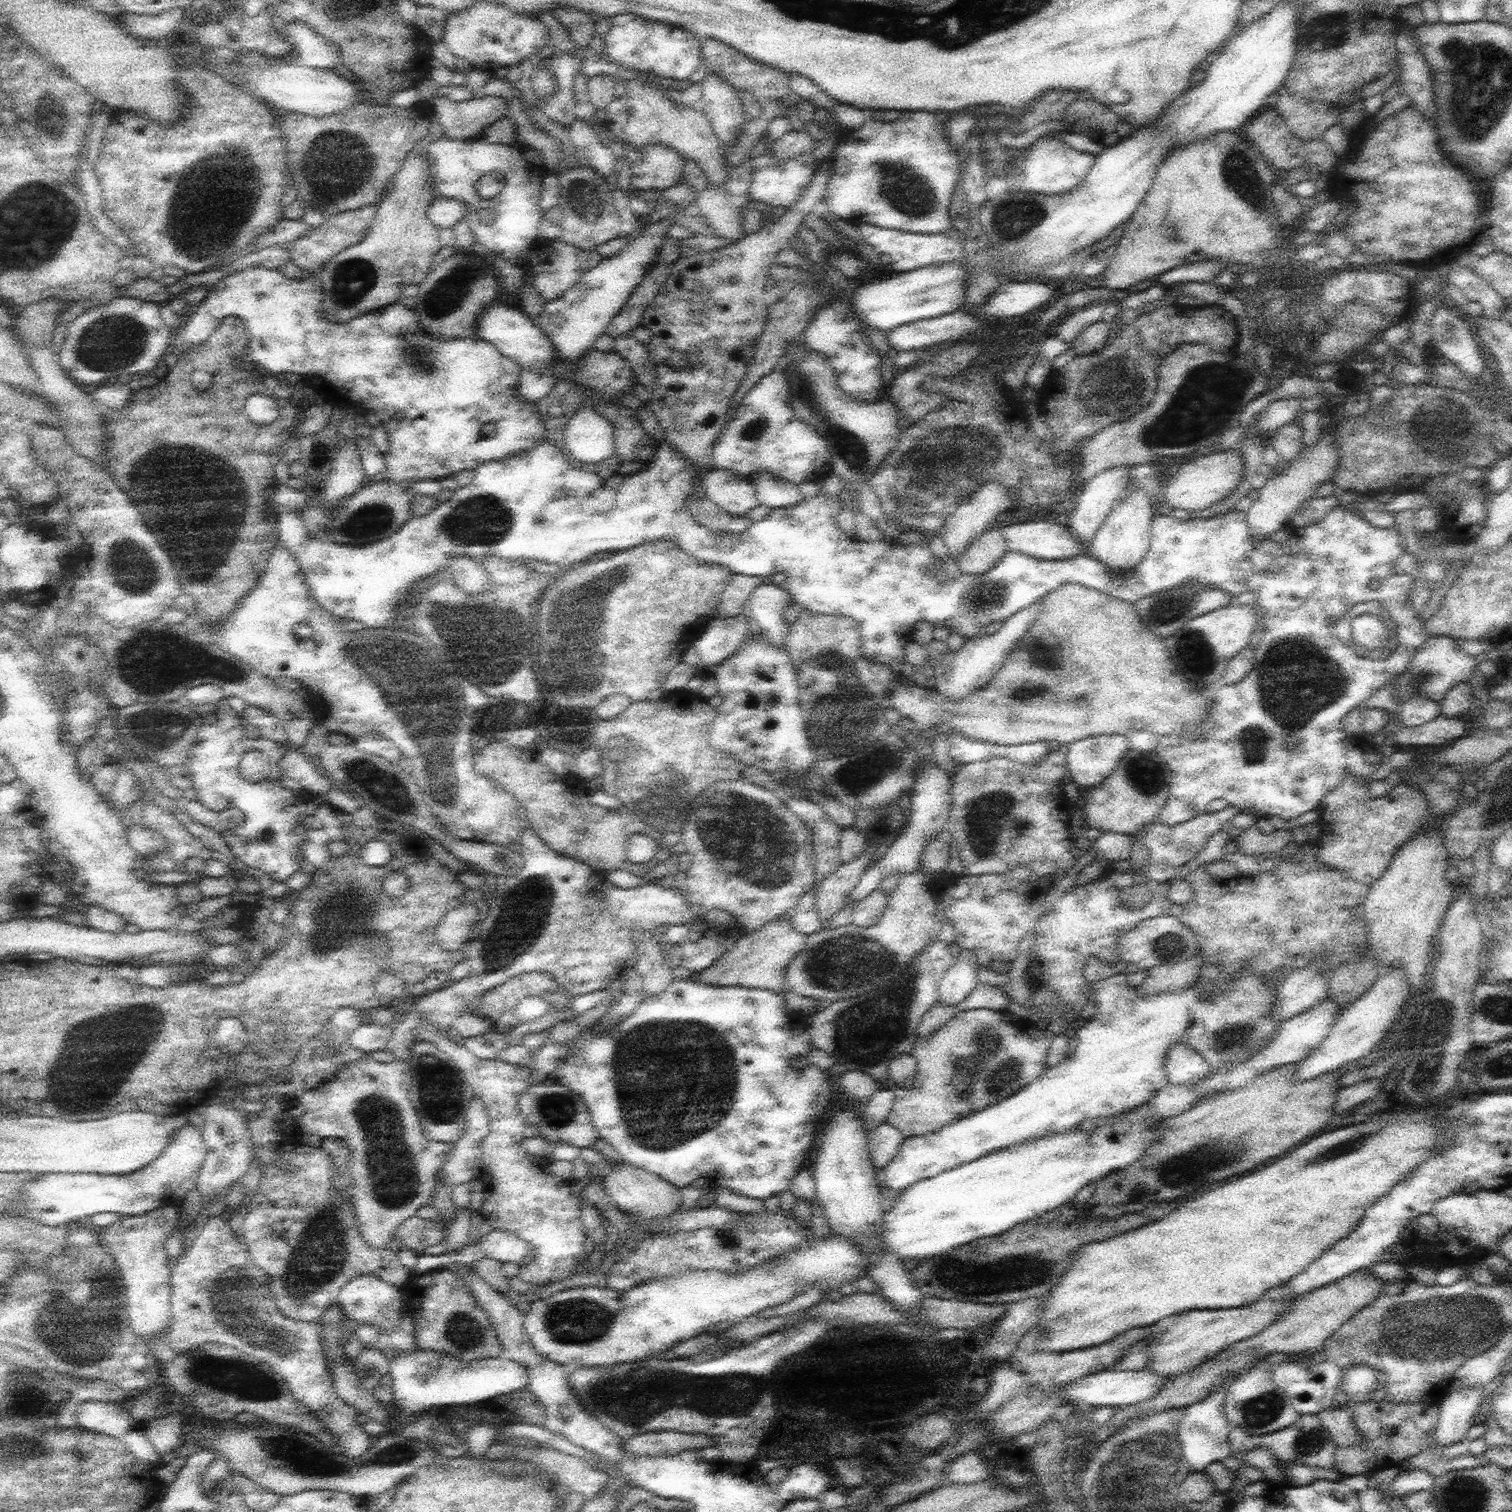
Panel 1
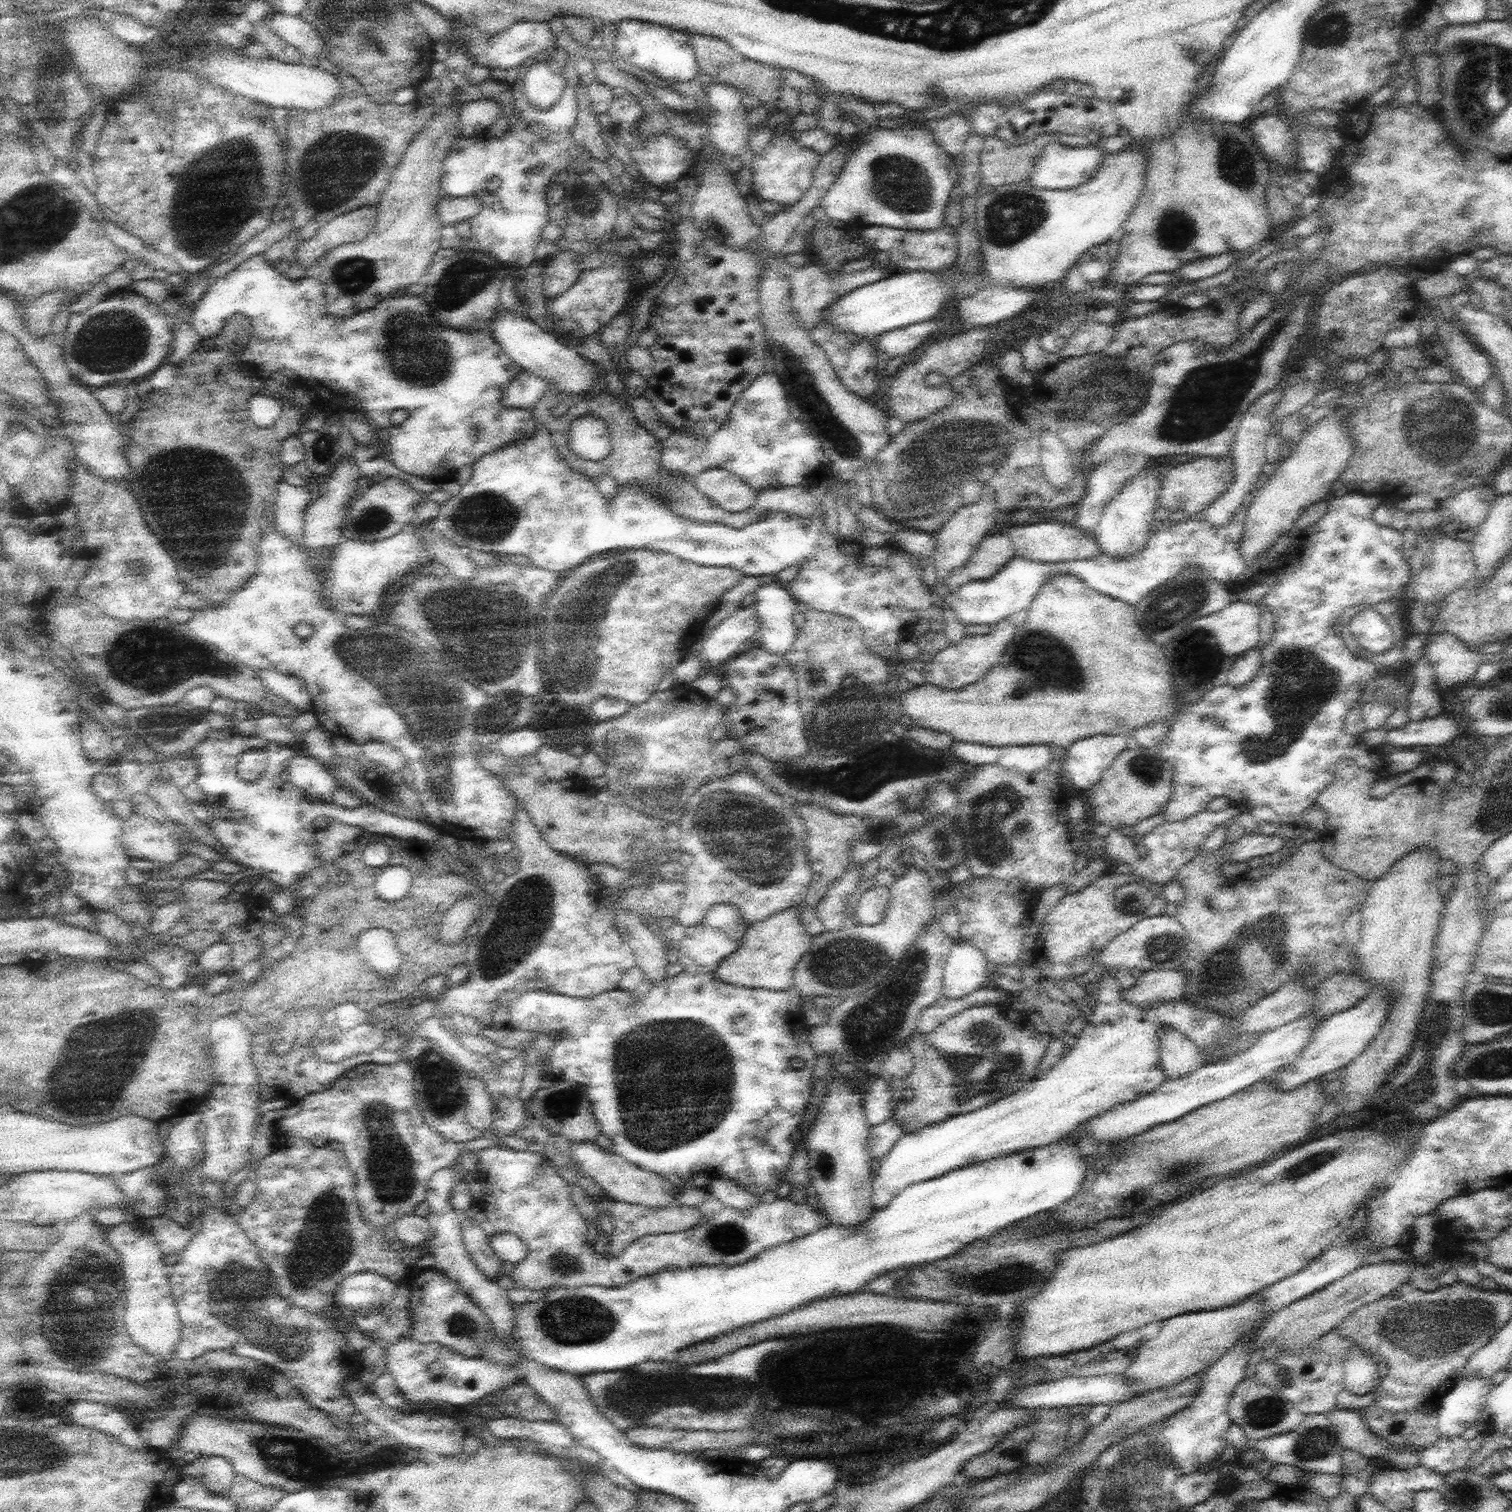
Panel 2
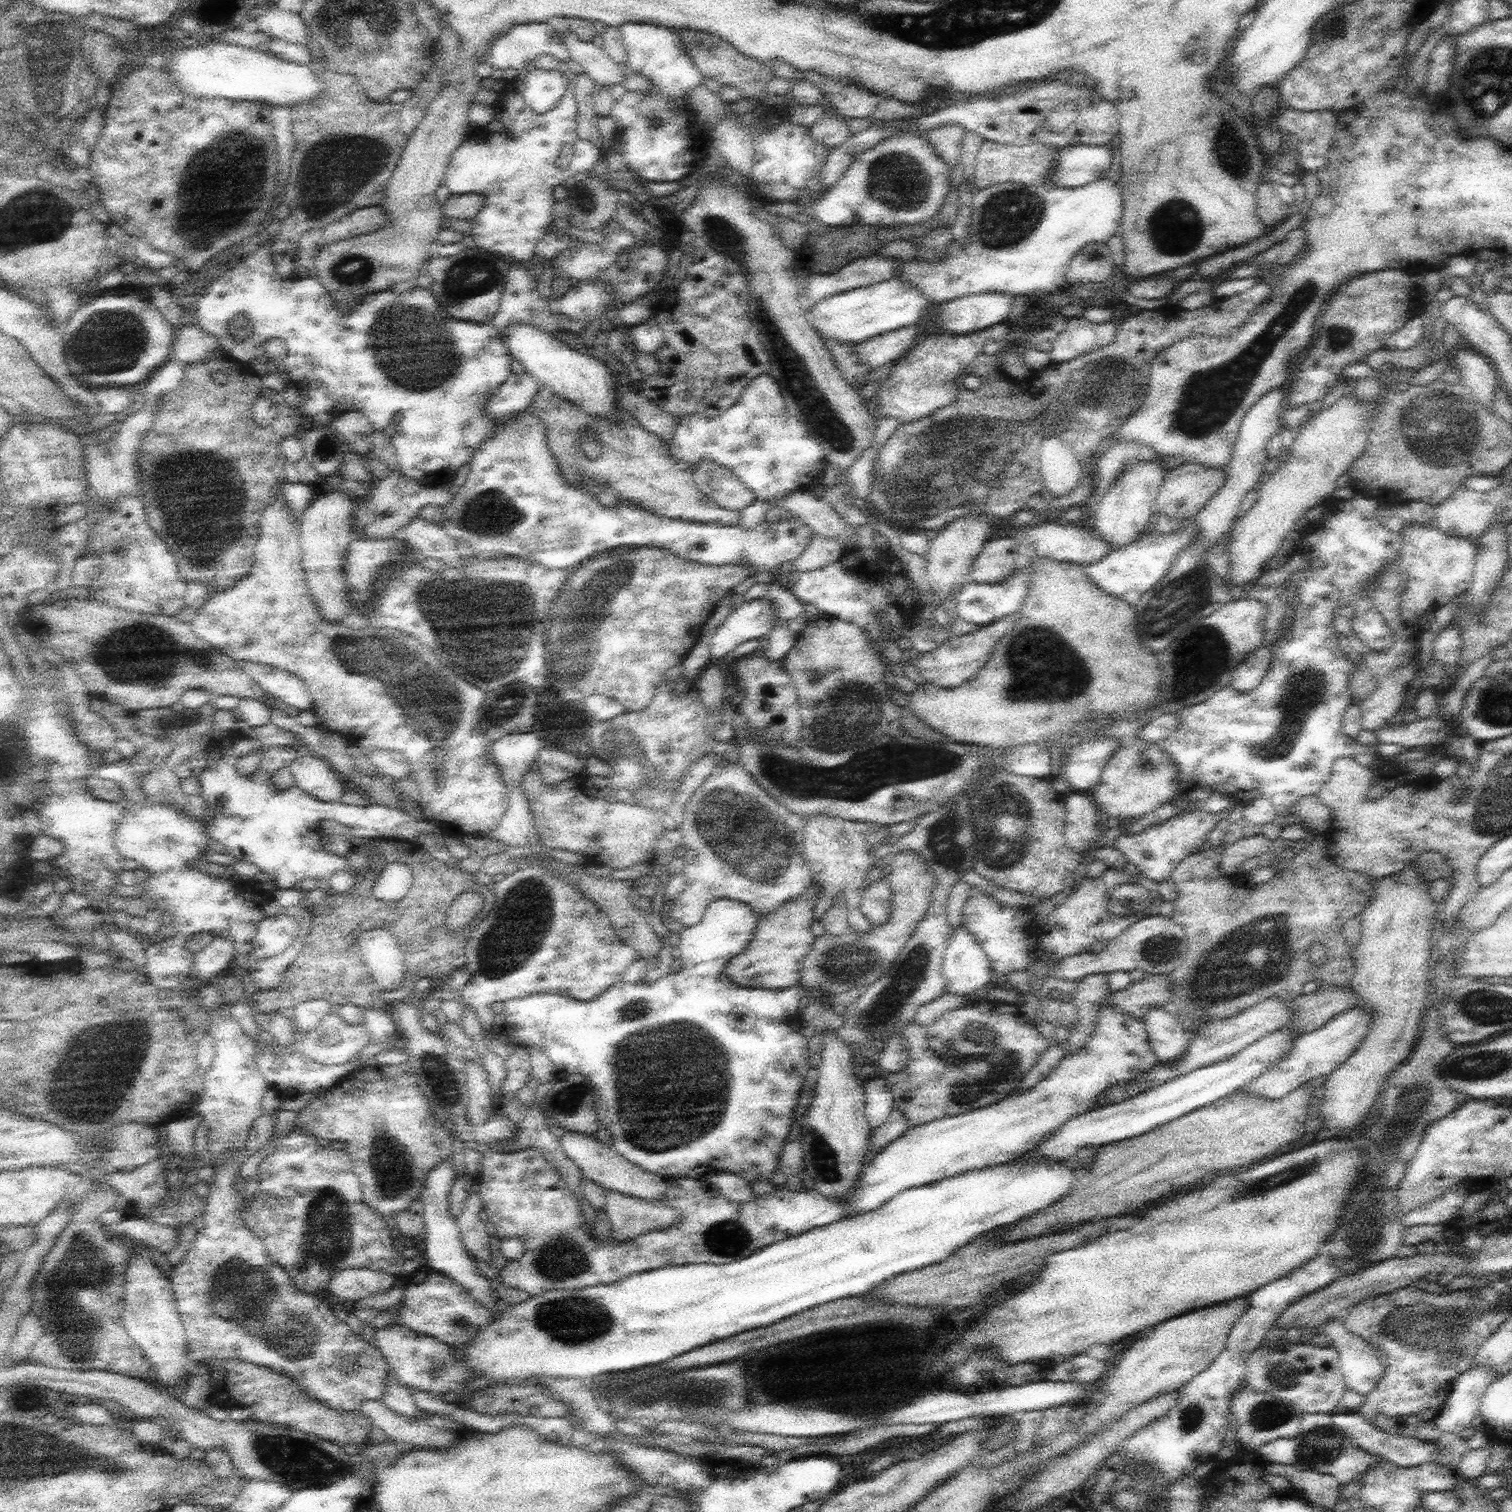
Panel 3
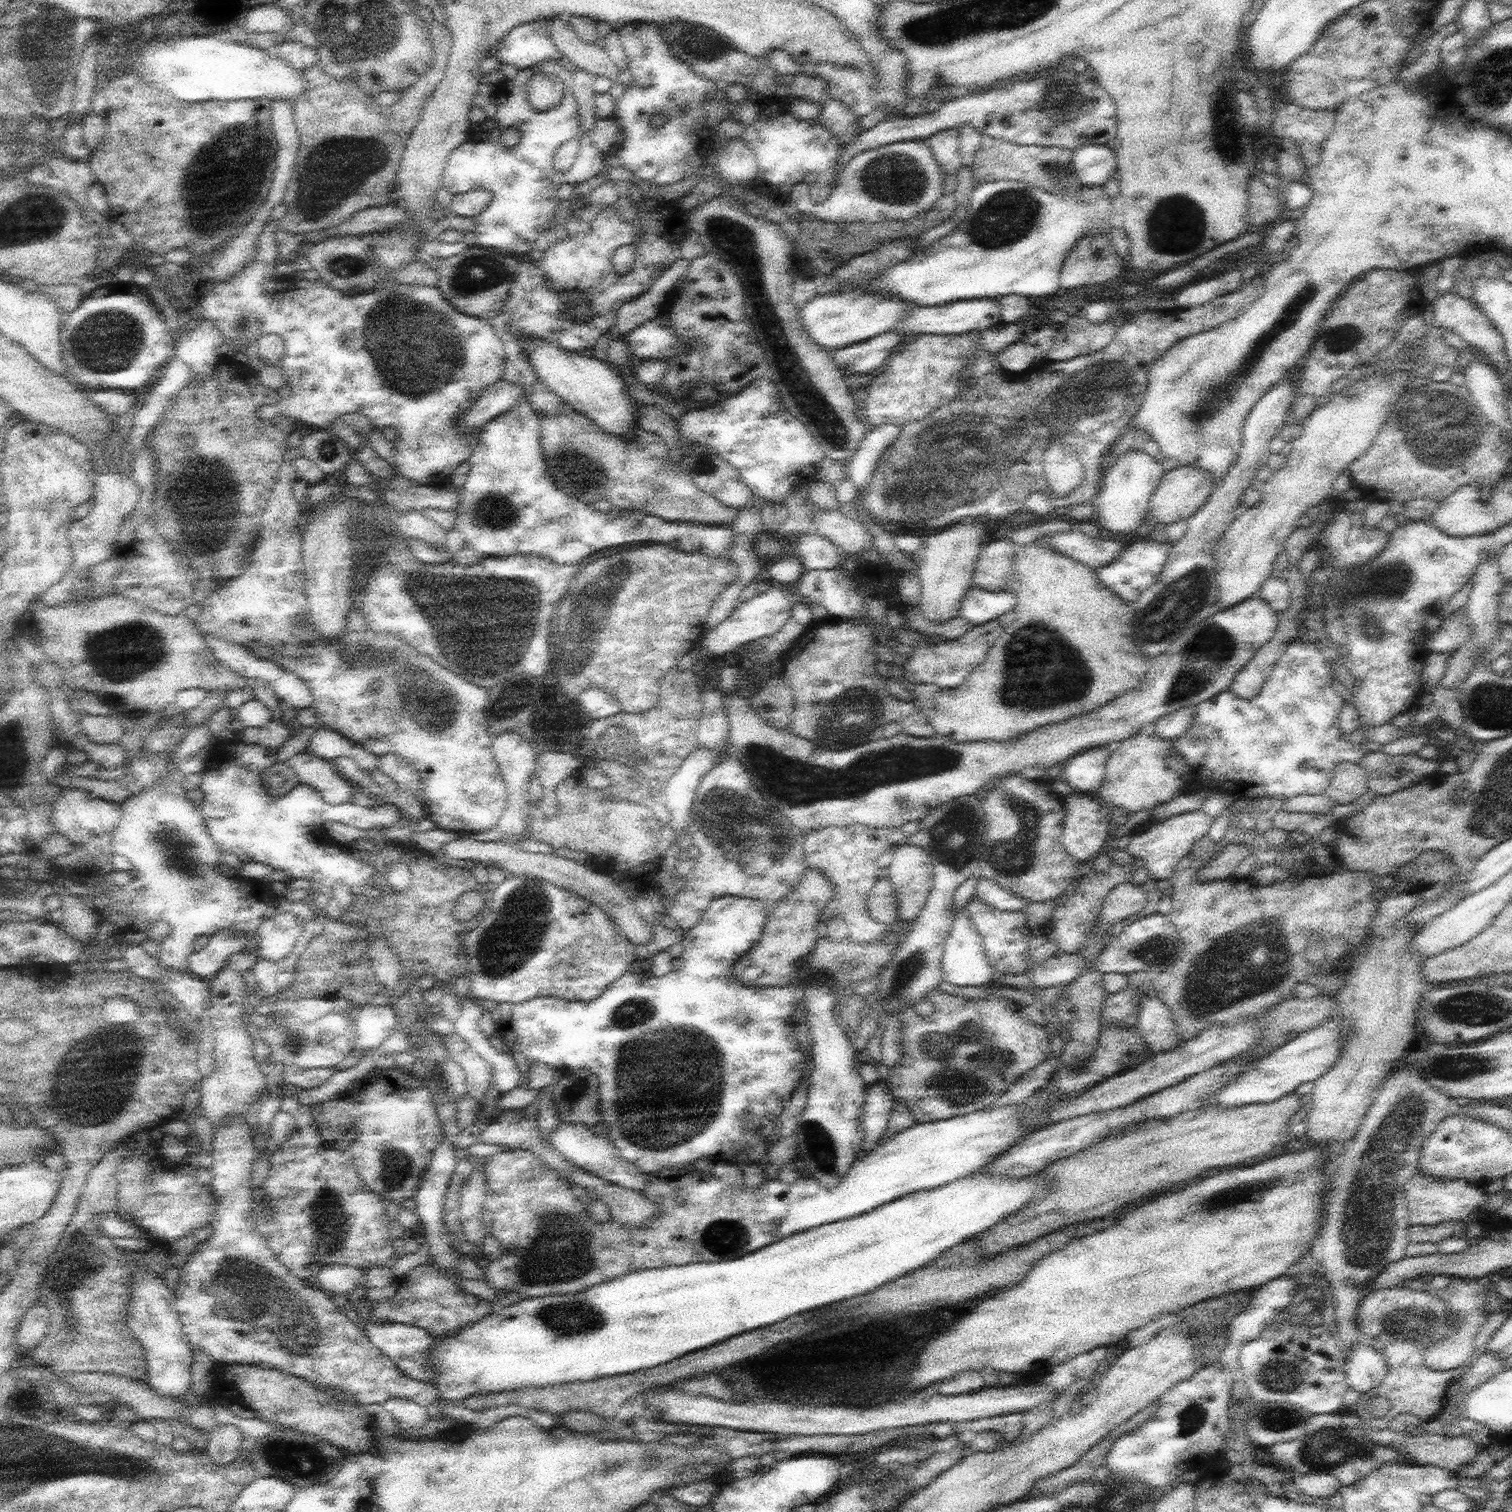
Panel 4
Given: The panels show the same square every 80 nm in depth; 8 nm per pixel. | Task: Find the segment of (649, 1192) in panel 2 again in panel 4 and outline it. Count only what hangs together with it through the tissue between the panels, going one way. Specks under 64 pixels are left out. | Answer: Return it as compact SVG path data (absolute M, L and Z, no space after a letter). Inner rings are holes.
M560 1122L558 1129L550 1133L553 1147L562 1153L570 1162L576 1166L588 1170L598 1178L603 1178L611 1184L635 1191L644 1190L650 1183L649 1174L642 1172L642 1169L634 1162L627 1161L617 1150L610 1137L599 1136L594 1129L588 1128L578 1122Z

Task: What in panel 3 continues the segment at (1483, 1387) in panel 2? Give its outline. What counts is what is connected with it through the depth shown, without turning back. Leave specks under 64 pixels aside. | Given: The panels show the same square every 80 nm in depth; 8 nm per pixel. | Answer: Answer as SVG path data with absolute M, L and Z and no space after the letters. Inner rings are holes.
M1477 1366L1453 1380L1442 1410L1434 1419L1441 1433L1458 1434L1461 1430L1477 1426L1478 1407L1487 1386L1497 1379L1498 1370L1493 1366Z

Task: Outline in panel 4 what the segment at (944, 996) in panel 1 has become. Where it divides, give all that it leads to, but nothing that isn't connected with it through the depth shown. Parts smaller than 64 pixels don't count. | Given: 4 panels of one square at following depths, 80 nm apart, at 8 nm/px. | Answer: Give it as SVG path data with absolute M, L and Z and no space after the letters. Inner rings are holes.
M967 906L955 913L952 929L946 939L945 952L941 963L942 977L954 986L983 986L999 980L983 948L983 941L976 925L972 922Z

